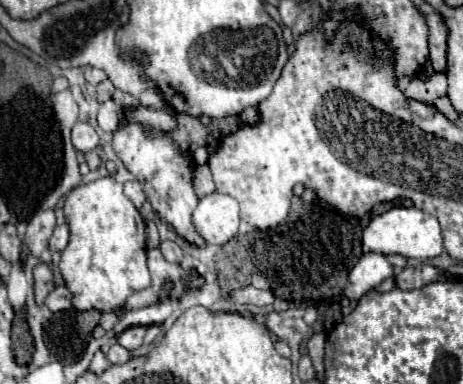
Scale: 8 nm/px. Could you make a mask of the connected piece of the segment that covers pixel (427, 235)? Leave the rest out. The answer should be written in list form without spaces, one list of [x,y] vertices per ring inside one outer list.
[[[392,207],[382,215],[376,215],[370,219],[368,227],[364,229],[362,235],[362,251],[364,253],[398,253],[402,257],[412,257],[412,259],[432,259],[442,253],[442,233],[438,219],[416,209],[416,207]]]

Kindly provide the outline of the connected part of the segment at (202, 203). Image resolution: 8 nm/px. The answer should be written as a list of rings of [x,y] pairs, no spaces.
[[[212,193],[198,201],[198,207],[194,209],[192,223],[196,231],[206,239],[206,243],[224,245],[228,243],[240,223],[238,215],[238,203],[230,195]]]

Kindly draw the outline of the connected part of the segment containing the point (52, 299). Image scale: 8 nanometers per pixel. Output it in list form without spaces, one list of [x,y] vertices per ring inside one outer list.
[[[56,287],[46,299],[46,307],[52,311],[70,309],[72,307],[72,291],[68,287]]]

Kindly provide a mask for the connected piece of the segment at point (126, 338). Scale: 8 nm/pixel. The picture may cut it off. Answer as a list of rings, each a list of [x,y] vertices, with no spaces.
[[[130,327],[130,329],[122,331],[116,339],[118,339],[118,343],[120,343],[122,347],[126,347],[126,349],[134,351],[134,349],[138,349],[138,347],[142,345],[144,331],[146,331],[146,327]]]

